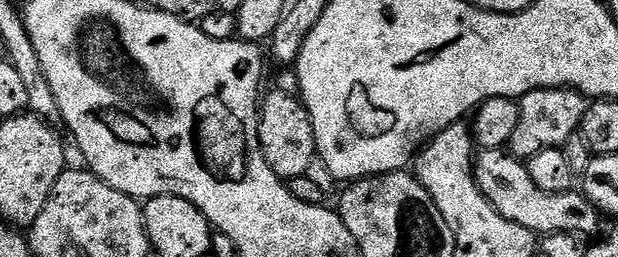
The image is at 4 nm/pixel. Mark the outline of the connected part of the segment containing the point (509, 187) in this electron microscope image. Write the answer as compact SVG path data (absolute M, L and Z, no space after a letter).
M500 148L479 151L474 161L473 173L484 198L488 198L488 202L492 202L492 206L500 214L504 214L504 218L524 226L529 232L566 232L570 236L587 238L586 236L592 235L598 228L600 213L592 206L592 202L586 200L581 191L571 190L552 194L540 190L540 186L532 182L529 167L510 155L509 151Z

